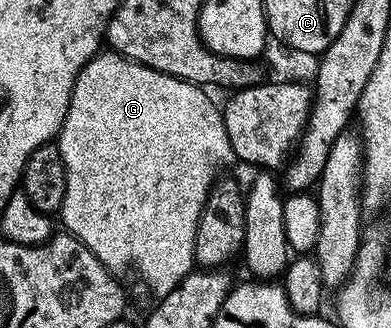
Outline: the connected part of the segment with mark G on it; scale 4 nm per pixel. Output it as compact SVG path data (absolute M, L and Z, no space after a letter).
M100 51L95 58L86 65L77 75L73 95L69 99L69 111L63 120L63 127L59 131L57 144L67 172L67 186L65 187L65 199L61 210L63 217L62 228L71 236L76 237L89 251L97 255L97 259L108 269L118 271L126 265L135 264L139 277L155 292L156 298L163 297L169 291L173 291L192 272L195 265L195 236L197 235L197 223L201 219L201 211L205 207L205 199L209 195L211 186L215 184L221 171L230 161L233 161L231 152L231 140L225 131L225 123L220 106L214 105L207 98L206 88L194 85L188 81L177 79L173 75L165 75L153 67L145 67L136 61L128 61L120 53L114 51Z

